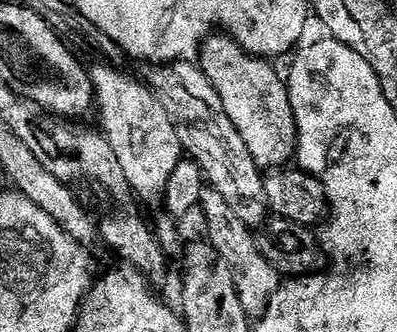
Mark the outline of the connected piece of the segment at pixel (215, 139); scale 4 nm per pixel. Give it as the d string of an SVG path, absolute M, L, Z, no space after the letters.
M187 60L157 64L147 70L146 83L174 122L181 149L195 160L210 187L226 198L234 214L238 214L249 228L259 229L270 216L262 169L254 162L250 150L246 150L242 134L234 130L234 122L230 122L230 117L226 115L218 90L210 86L210 78L206 78L199 63Z

